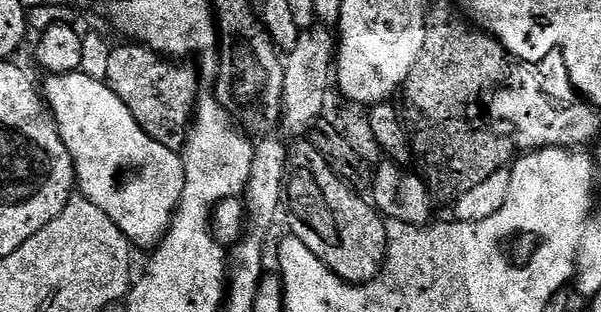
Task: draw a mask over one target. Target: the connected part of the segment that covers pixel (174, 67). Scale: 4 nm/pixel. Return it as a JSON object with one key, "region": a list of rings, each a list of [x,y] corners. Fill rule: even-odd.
{"region":[[[114,46],[108,58],[104,82],[117,94],[119,101],[131,109],[131,117],[155,141],[174,149],[184,148],[197,110],[197,75],[185,61],[174,61],[149,47]]]}

